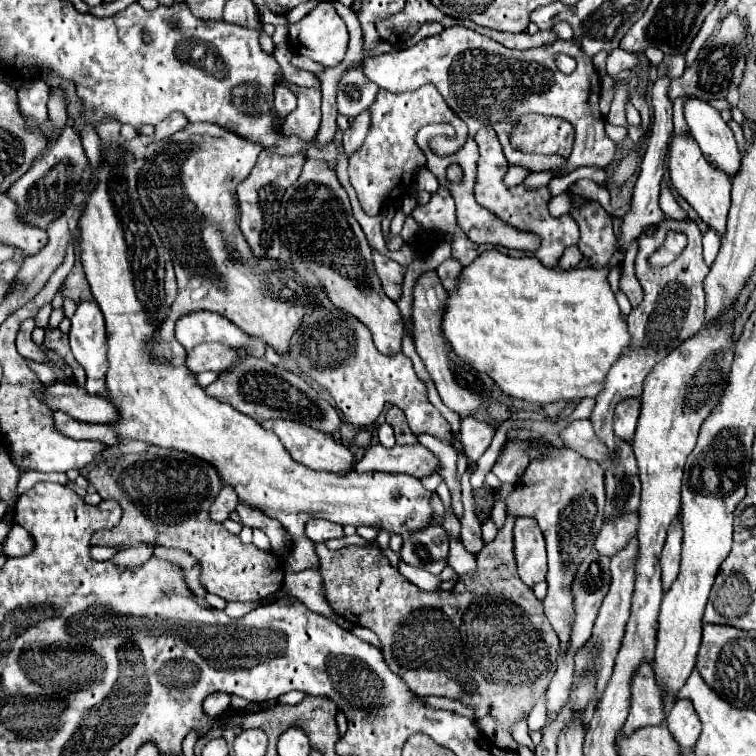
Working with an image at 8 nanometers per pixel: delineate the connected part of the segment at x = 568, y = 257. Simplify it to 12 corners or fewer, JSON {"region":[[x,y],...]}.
{"region":[[569,247],[559,261],[561,269],[573,269],[583,261],[577,247]]}

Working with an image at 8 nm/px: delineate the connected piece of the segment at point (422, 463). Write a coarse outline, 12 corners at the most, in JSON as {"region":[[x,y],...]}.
{"region":[[371,445],[357,471],[409,473],[439,469],[423,445]]}

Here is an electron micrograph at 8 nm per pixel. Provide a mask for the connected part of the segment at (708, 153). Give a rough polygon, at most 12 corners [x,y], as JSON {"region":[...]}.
{"region":[[701,99],[685,119],[703,157],[729,177],[741,151],[719,111]]}

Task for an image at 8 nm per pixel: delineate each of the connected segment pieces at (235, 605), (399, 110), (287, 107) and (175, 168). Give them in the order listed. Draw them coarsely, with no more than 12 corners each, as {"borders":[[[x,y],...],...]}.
{"borders":[[[228,602],[225,613],[233,619],[253,611],[258,602]],[[432,84],[379,89],[369,135],[349,157],[361,209],[403,197],[423,125],[467,131]],[[285,85],[275,87],[275,109],[285,119],[295,109],[297,97]],[[189,123],[147,147],[139,199],[177,275],[147,343],[183,365],[181,315],[287,355],[319,287],[263,269],[235,187],[261,145]]]}

